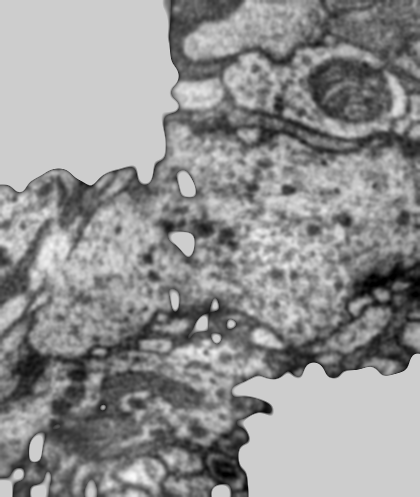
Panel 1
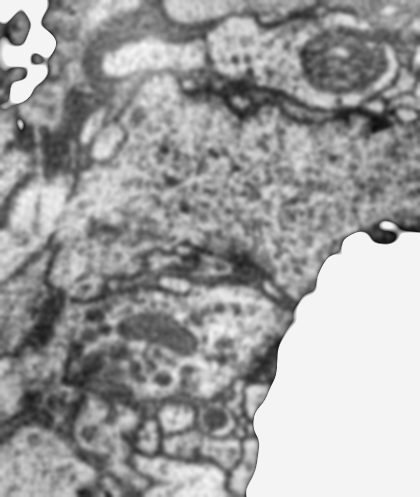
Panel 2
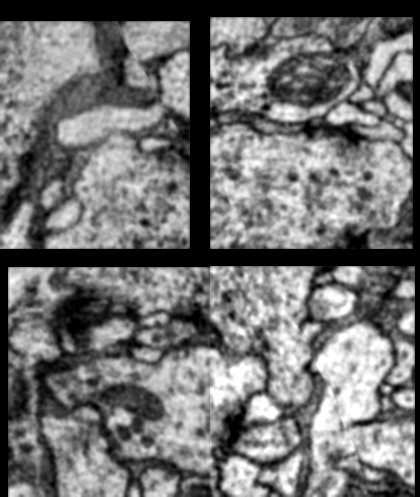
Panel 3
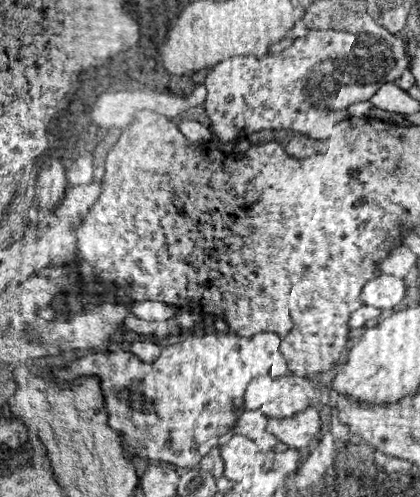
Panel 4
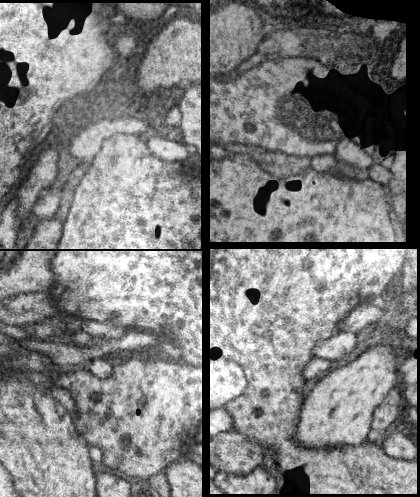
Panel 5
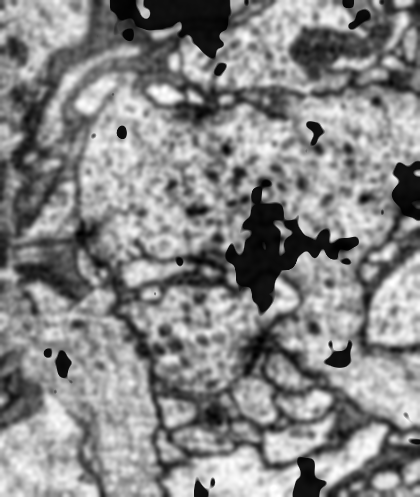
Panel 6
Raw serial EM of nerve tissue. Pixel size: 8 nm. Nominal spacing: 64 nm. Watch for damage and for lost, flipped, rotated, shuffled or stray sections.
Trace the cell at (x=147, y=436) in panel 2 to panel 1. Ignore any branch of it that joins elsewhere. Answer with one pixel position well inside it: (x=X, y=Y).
(x=146, y=472)

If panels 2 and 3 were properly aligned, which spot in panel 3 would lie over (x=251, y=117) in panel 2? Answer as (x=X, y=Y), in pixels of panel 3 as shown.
(x=214, y=137)

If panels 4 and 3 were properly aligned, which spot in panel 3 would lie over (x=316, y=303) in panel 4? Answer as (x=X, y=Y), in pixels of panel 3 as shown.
(x=286, y=337)

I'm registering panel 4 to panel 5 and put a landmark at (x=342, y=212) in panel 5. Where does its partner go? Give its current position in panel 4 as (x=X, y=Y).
(x=395, y=155)

